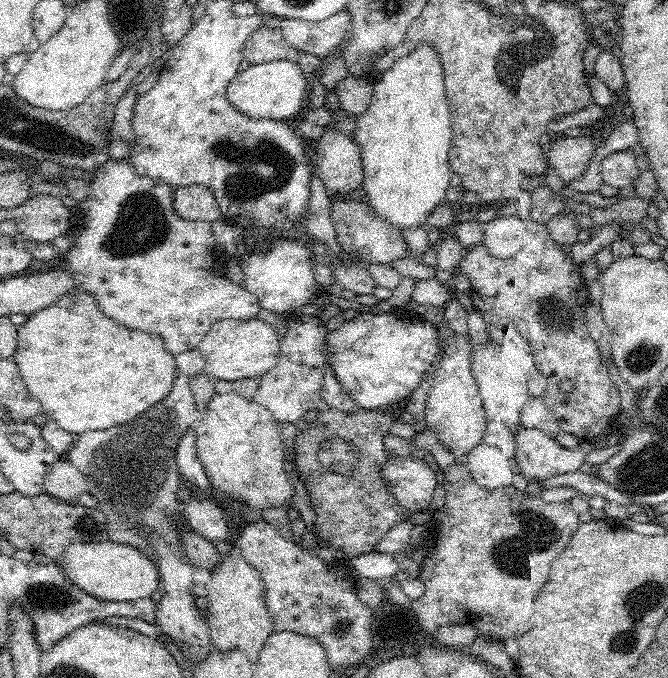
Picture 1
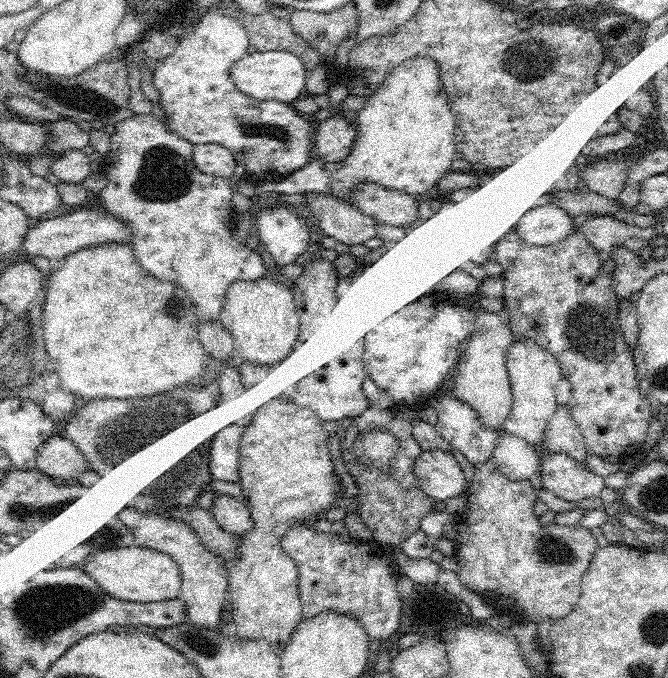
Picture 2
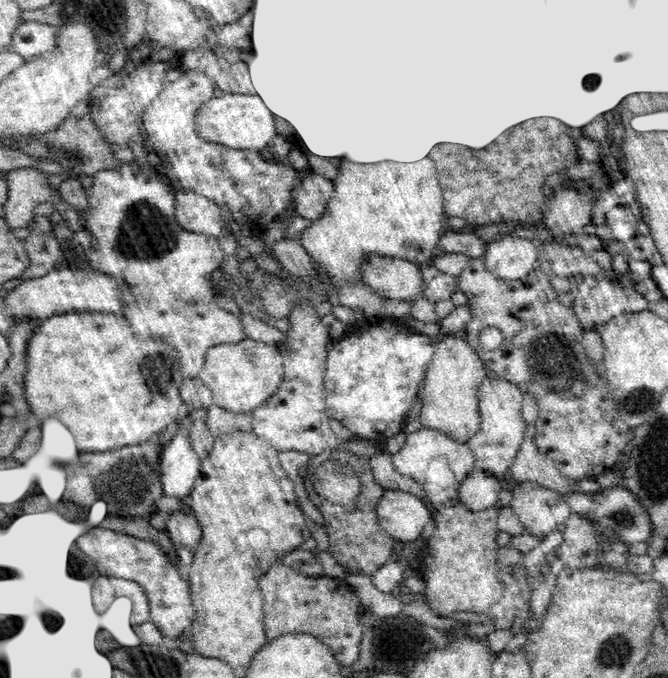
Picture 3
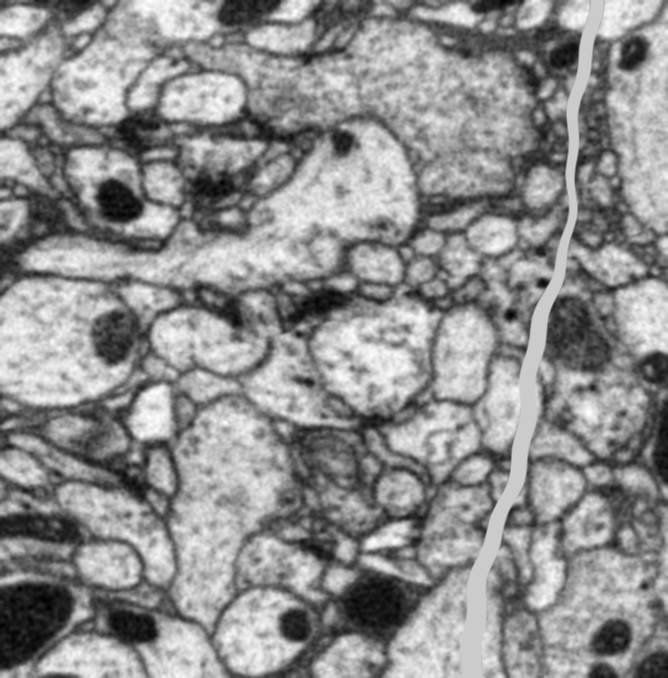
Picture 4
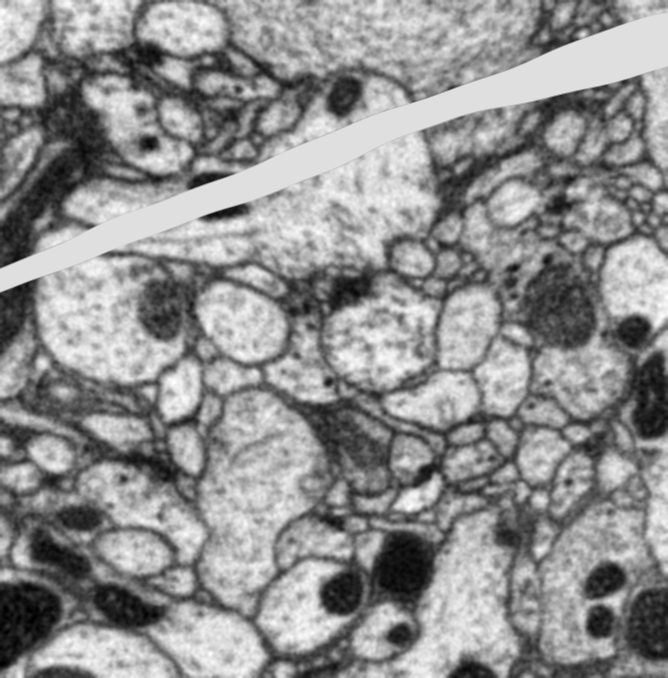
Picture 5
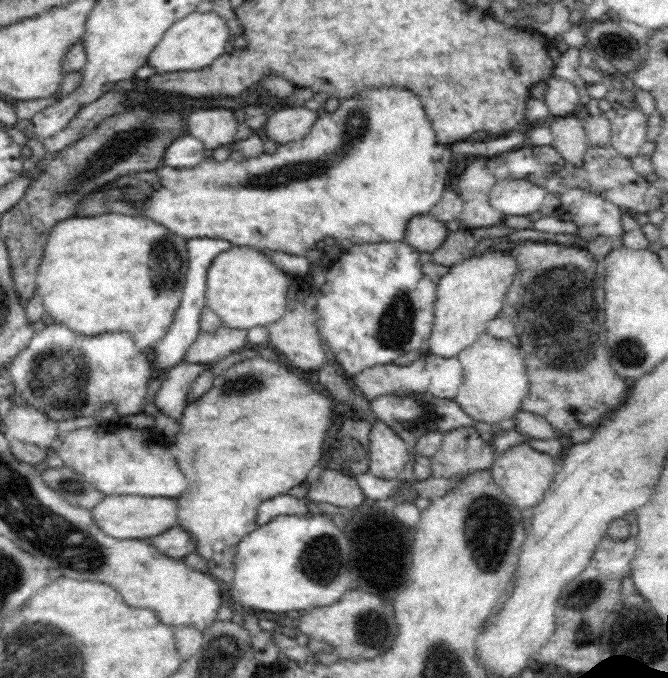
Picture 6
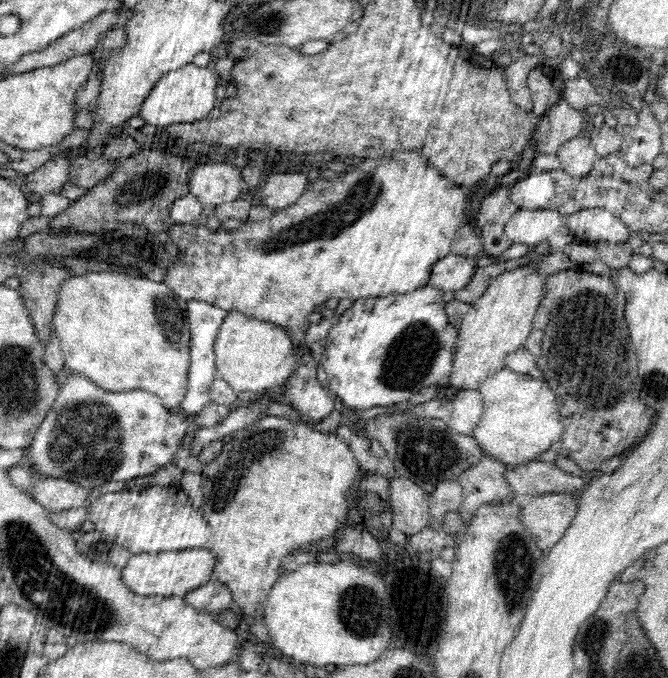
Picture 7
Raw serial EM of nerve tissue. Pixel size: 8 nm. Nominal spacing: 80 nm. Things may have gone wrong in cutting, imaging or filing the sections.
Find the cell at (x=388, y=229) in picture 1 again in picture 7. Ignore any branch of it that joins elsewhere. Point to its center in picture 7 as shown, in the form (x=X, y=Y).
(x=451, y=274)

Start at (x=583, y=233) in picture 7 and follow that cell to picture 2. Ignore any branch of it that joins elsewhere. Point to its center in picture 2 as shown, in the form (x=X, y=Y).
(x=631, y=273)

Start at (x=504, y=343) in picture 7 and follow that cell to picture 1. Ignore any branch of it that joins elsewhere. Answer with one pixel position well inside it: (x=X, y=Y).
(x=455, y=412)

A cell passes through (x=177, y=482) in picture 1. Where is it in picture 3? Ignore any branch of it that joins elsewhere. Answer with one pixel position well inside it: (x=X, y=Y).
(x=125, y=483)

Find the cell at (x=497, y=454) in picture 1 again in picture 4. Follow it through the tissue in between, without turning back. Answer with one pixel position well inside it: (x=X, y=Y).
(x=476, y=470)

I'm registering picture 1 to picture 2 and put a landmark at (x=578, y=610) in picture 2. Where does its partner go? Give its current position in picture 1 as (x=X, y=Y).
(x=552, y=584)

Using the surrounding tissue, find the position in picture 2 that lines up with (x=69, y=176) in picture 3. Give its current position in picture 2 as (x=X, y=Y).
(x=96, y=125)

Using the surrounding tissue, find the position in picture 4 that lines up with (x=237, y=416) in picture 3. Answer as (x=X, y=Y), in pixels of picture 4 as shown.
(x=218, y=378)

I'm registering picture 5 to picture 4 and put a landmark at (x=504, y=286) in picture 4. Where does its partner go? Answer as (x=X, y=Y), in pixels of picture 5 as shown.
(x=497, y=271)

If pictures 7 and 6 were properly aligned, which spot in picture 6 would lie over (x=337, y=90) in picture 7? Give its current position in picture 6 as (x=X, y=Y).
(x=335, y=32)

